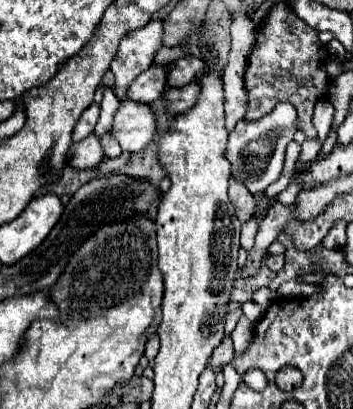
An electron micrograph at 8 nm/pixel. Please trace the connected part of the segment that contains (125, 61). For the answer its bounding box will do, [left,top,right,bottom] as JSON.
[111,19,163,101]

